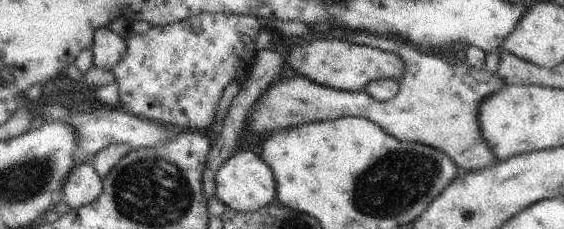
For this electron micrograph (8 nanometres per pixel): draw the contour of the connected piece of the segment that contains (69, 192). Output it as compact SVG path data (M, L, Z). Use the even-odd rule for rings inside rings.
M91 163L76 165L67 177L59 199L71 209L78 209L99 199L103 185L104 181L99 178Z

